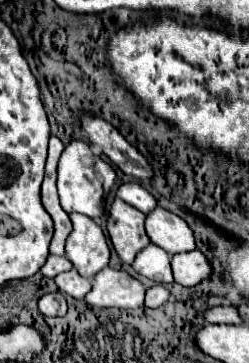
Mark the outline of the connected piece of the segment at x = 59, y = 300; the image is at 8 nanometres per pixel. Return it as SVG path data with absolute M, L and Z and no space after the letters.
M60 292L46 294L38 300L38 310L44 316L64 316L66 314L66 298Z

